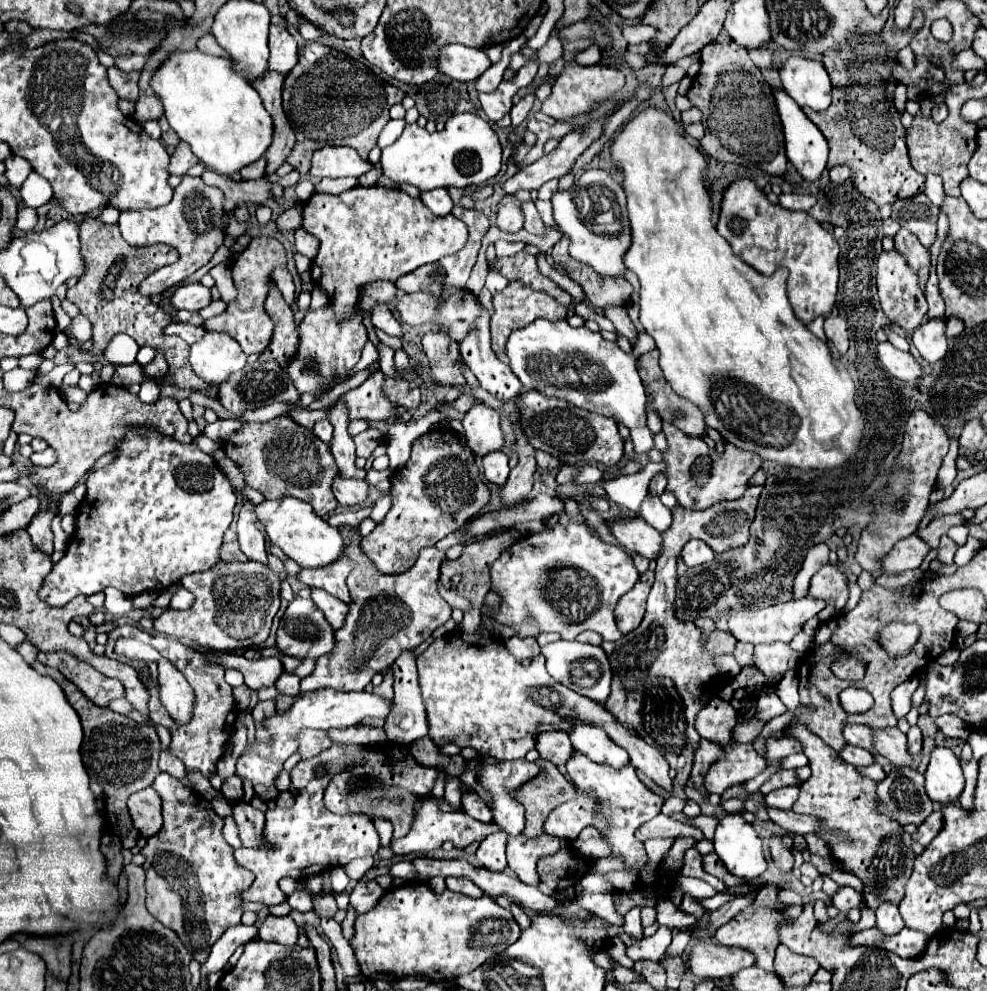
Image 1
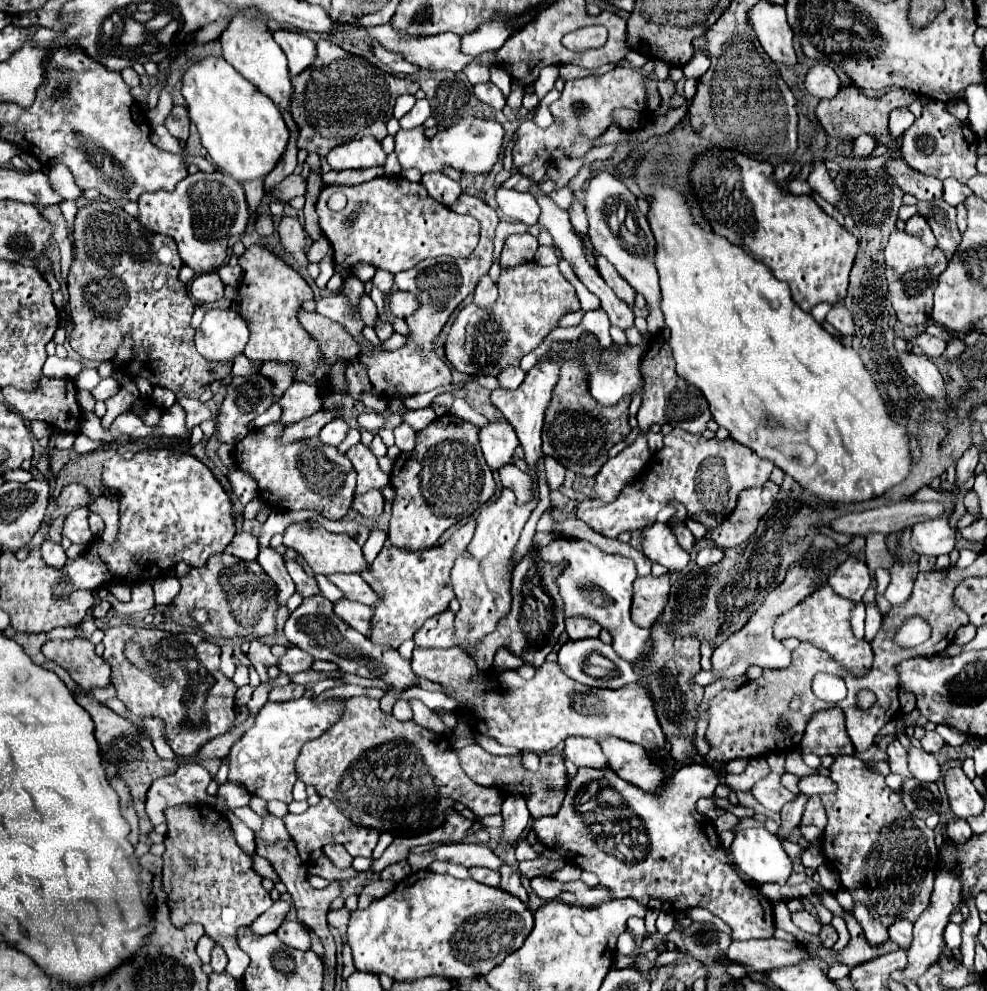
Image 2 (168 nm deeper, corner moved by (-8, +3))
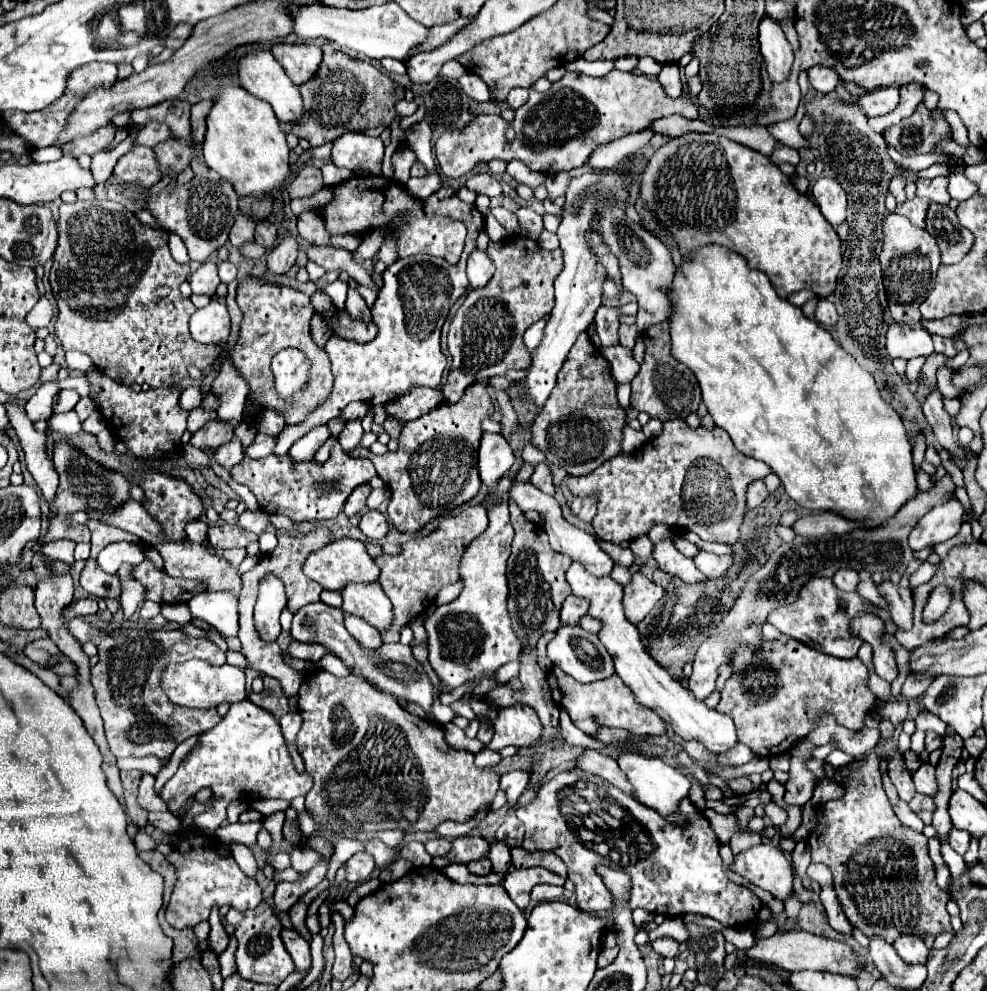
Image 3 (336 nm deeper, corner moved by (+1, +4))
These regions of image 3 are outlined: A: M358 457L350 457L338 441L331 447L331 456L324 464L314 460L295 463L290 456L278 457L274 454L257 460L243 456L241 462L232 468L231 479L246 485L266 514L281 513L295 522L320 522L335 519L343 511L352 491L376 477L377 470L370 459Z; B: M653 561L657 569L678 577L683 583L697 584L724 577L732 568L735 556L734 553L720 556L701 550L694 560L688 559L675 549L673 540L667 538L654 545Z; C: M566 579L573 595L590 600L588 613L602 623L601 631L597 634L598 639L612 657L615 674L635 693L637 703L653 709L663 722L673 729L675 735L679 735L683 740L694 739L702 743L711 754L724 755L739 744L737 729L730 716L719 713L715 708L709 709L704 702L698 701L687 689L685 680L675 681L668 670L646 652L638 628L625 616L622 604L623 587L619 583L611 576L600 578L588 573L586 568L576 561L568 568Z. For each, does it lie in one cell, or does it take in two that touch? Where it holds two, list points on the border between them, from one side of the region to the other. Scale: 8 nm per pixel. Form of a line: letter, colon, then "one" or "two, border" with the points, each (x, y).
A: one
B: two, border (693, 560), (695, 566), (708, 580)
C: one

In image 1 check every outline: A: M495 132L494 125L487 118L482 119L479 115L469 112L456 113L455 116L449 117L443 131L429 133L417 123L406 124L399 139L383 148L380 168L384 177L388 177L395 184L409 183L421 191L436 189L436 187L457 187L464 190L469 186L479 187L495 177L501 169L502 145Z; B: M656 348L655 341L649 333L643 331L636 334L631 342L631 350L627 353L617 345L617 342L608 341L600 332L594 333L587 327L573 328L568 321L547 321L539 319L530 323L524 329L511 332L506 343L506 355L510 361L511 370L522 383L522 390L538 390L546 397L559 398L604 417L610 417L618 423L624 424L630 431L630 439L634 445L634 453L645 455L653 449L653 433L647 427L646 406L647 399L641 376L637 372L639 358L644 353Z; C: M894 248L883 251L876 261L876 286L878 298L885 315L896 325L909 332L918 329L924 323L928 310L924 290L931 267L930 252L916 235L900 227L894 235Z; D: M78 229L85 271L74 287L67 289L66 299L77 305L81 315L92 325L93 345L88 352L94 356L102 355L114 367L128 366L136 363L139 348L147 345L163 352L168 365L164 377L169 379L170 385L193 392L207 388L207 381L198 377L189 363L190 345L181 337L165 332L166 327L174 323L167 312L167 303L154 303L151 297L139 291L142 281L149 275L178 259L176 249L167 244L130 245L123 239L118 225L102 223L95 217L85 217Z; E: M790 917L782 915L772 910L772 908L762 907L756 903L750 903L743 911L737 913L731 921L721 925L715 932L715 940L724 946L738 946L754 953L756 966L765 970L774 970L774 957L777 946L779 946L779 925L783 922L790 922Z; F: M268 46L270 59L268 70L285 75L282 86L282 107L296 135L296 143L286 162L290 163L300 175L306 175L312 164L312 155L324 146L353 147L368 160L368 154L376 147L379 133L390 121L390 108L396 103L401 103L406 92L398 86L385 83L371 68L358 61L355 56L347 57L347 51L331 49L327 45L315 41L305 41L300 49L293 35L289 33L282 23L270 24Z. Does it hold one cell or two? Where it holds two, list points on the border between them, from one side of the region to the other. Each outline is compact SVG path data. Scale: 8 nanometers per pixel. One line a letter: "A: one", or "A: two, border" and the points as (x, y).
A: one
B: one
C: two, border (894, 248), (916, 271), (919, 285), (923, 290)
D: two, border (139, 347), (128, 334), (118, 332), (104, 347), (102, 354)
E: one
F: two, border (298, 48), (297, 61), (286, 76)

